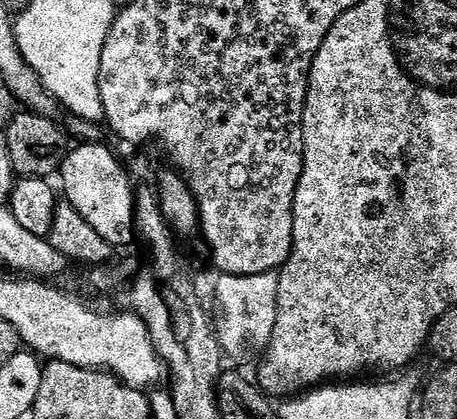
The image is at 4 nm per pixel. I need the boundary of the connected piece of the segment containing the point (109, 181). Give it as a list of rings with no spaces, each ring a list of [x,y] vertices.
[[[80,143],[64,158],[58,177],[64,180],[67,202],[74,206],[78,215],[114,247],[133,244],[136,236],[134,223],[134,181],[129,170],[101,143]]]

